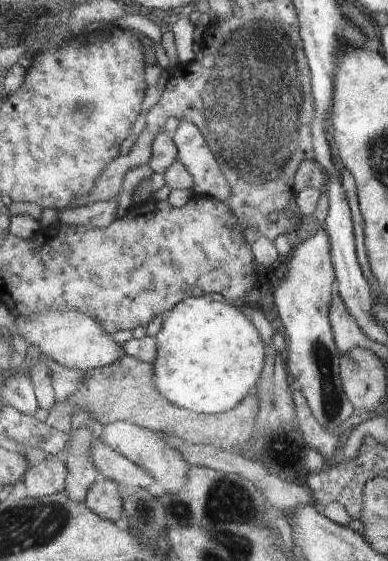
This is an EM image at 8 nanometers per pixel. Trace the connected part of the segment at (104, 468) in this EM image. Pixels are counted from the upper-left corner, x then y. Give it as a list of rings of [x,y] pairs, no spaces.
[[[100,438],[94,441],[94,458],[102,476],[110,477],[132,489],[149,490],[151,484],[156,482],[146,469],[142,469],[138,463],[134,463],[126,455],[121,455]]]

